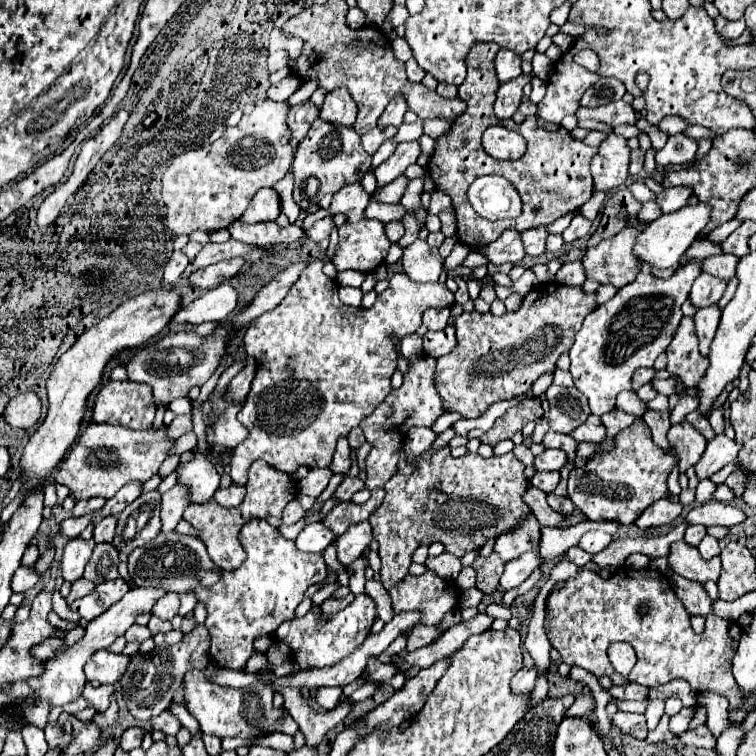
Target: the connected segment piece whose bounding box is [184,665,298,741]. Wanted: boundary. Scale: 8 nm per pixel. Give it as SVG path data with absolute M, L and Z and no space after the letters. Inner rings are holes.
M208 665L206 669L190 671L184 677L184 703L188 711L196 717L202 733L216 735L216 737L242 737L252 741L268 733L294 735L298 731L298 723L288 715L288 711L284 707L276 709L272 705L274 689L262 683L252 683L244 689L230 689L230 687L208 683L206 675L212 673L214 669L216 669L214 665Z

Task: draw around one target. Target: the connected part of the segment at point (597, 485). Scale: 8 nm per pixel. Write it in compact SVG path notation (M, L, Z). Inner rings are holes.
M640 421L616 435L614 451L588 461L586 467L574 467L570 471L568 495L572 503L592 521L618 521L622 525L630 525L654 501L678 501L678 497L668 495L666 487L666 479L674 465L676 459L654 445L648 425Z

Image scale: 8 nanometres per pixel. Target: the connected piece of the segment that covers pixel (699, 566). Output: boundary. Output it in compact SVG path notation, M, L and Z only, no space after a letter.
M676 541L670 547L668 563L674 573L690 579L690 581L718 581L720 577L720 557L714 557L710 561L702 561L698 557L698 549L692 545L686 545L686 541Z

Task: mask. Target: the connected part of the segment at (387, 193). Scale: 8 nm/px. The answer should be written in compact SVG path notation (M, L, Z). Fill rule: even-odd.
M402 175L394 183L390 183L390 187L382 187L376 195L372 195L372 199L378 201L378 203L392 203L392 205L396 205L396 203L400 203L400 199L404 195L406 185L408 185L408 179Z

